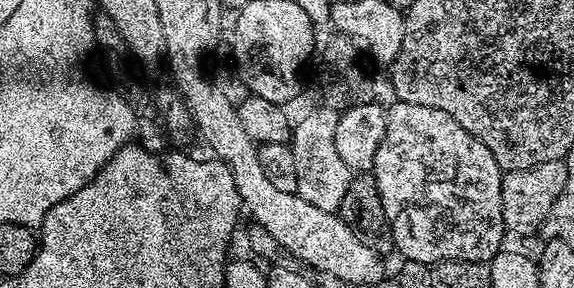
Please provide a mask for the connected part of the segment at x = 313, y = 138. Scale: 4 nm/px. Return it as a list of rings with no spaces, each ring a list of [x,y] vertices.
[[[327,106],[319,107],[314,109],[313,112],[306,113],[300,121],[297,119],[292,129],[290,143],[294,150],[294,167],[298,169],[298,182],[294,191],[302,198],[306,198],[306,202],[310,202],[310,206],[318,206],[318,210],[339,213],[342,206],[342,197],[346,195],[354,172],[353,169],[346,166],[346,162],[342,162],[342,158],[338,155],[338,146],[334,146],[334,133],[338,130],[340,112]]]

